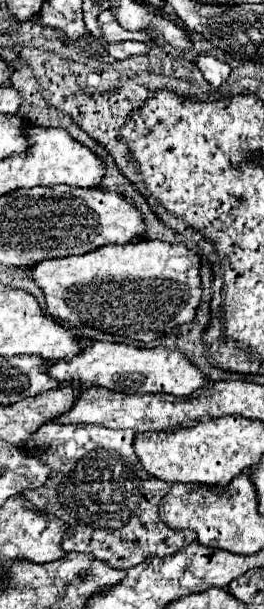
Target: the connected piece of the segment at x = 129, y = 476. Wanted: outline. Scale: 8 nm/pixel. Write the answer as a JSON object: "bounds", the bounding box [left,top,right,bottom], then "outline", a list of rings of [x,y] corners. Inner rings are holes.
{"bounds":[22,423,196,569],"outline":[[[46,423],[40,427],[32,439],[24,445],[24,451],[42,459],[52,467],[52,477],[46,485],[38,489],[28,489],[22,495],[34,503],[34,507],[48,515],[58,515],[66,521],[74,533],[66,537],[62,547],[66,551],[78,551],[86,555],[94,555],[96,559],[106,561],[114,569],[130,569],[138,563],[144,563],[150,557],[166,557],[178,553],[182,547],[196,539],[194,531],[176,531],[162,523],[158,515],[160,499],[168,495],[170,483],[154,479],[146,475],[142,463],[134,455],[134,431],[116,431],[100,425],[62,425],[62,423]]]}

